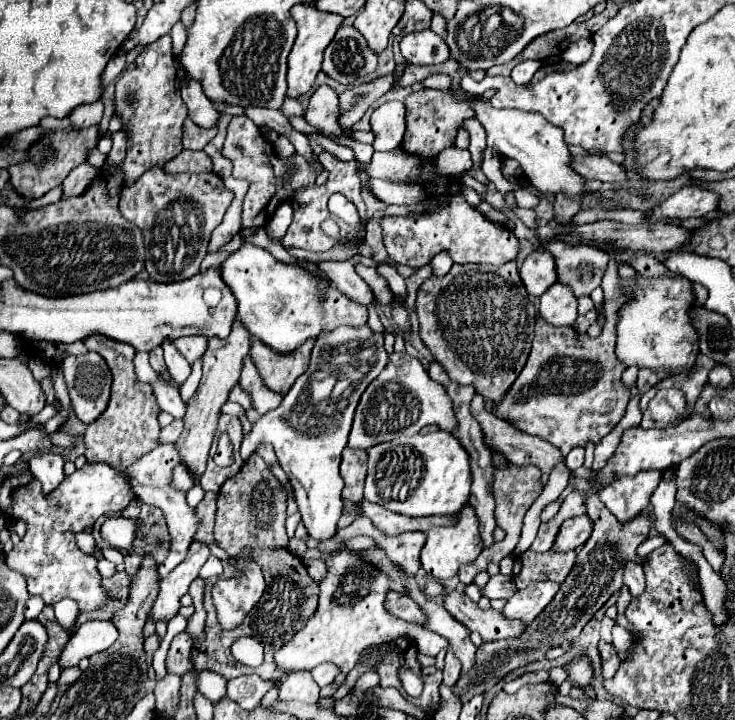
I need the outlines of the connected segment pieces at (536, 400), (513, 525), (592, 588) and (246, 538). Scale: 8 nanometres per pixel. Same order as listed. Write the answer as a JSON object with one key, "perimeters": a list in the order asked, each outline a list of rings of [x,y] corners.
{"perimeters":[[[[621,301],[607,311],[605,327],[601,335],[595,339],[591,339],[587,333],[577,333],[571,327],[555,327],[539,317],[535,323],[535,339],[529,359],[519,377],[515,379],[515,383],[503,395],[503,399],[493,405],[493,415],[513,423],[523,433],[537,435],[553,443],[555,447],[561,449],[563,457],[573,447],[585,445],[587,441],[599,443],[621,421],[621,417],[625,415],[625,407],[629,403],[629,389],[621,385],[621,373],[625,367],[621,367],[621,363],[617,363],[613,355],[615,347],[613,319],[617,319],[617,307],[621,307]]],[[[509,463],[499,469],[499,467],[493,467],[493,497],[495,497],[495,521],[497,521],[497,527],[505,529],[507,537],[501,541],[501,543],[495,543],[491,545],[489,549],[481,551],[481,555],[473,561],[473,563],[467,563],[461,567],[461,571],[458,571],[457,575],[461,583],[469,585],[473,581],[473,577],[479,573],[479,571],[487,571],[489,563],[501,563],[503,557],[511,555],[511,551],[515,549],[517,541],[519,541],[519,533],[521,533],[521,521],[527,513],[527,509],[531,507],[531,503],[535,503],[535,499],[541,495],[543,491],[543,485],[541,485],[541,471],[535,467],[535,465],[515,465],[515,463]]],[[[571,473],[569,485],[573,487],[575,493],[585,495],[585,507],[589,511],[589,517],[593,519],[593,533],[589,541],[583,545],[583,549],[577,553],[577,563],[573,571],[567,575],[567,579],[561,583],[557,597],[549,603],[549,607],[545,607],[545,611],[541,611],[541,615],[535,621],[527,625],[525,635],[521,635],[521,639],[481,643],[481,647],[477,649],[477,661],[473,671],[469,675],[459,677],[457,685],[453,687],[453,691],[461,695],[463,703],[467,703],[473,695],[481,695],[489,691],[509,671],[523,667],[531,661],[545,659],[543,655],[547,649],[569,647],[573,639],[581,633],[581,629],[589,623],[589,619],[595,615],[595,611],[599,611],[603,603],[623,585],[625,559],[639,561],[635,551],[637,551],[637,545],[649,535],[649,527],[651,527],[649,517],[643,513],[637,519],[633,519],[633,523],[627,523],[625,527],[621,527],[615,515],[599,501],[597,487],[593,487],[591,481],[581,481]]],[[[253,453],[241,471],[235,477],[229,477],[217,499],[217,523],[215,523],[215,541],[227,551],[227,555],[237,555],[241,547],[287,547],[285,533],[285,509],[287,493],[277,477],[271,473],[267,463]]]]}

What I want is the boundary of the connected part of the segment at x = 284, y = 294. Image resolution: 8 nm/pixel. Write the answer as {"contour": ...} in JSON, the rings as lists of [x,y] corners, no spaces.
{"contour":[[[241,243],[237,251],[227,255],[219,269],[225,285],[237,299],[237,315],[243,325],[255,339],[267,343],[277,353],[295,351],[305,339],[315,339],[323,329],[367,323],[367,307],[353,303],[335,287],[321,293],[315,279],[301,267],[277,261],[267,249],[253,243]]]}

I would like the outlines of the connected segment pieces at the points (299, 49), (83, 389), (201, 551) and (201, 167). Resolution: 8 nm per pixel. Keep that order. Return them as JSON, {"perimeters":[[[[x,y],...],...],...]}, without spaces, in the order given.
{"perimeters":[[[[299,3],[291,9],[291,15],[297,23],[297,39],[295,39],[295,45],[289,53],[289,71],[287,71],[287,83],[289,83],[289,91],[287,95],[289,97],[299,97],[303,93],[307,93],[315,79],[317,79],[317,73],[321,71],[321,61],[323,61],[323,51],[325,47],[331,43],[335,31],[339,29],[339,25],[343,23],[343,17],[341,15],[333,15],[333,13],[325,13],[325,11],[319,11],[315,5],[309,5],[309,3]]],[[[99,353],[67,356],[63,361],[63,375],[69,387],[75,415],[83,423],[97,419],[109,401],[111,371]]],[[[193,541],[187,557],[165,577],[161,579],[161,591],[153,605],[151,617],[169,621],[179,611],[179,599],[189,591],[189,583],[199,575],[199,569],[205,565],[207,557],[211,555],[207,543]]],[[[183,149],[177,159],[171,159],[163,167],[167,173],[177,175],[177,173],[207,173],[213,169],[211,157],[205,151],[191,151]]]]}

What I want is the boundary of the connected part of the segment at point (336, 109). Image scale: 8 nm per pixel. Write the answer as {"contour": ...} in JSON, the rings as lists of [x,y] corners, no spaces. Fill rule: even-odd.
{"contour":[[[329,85],[317,87],[317,91],[309,99],[305,121],[317,127],[323,135],[347,137],[345,129],[339,125],[339,117],[341,117],[341,107],[337,91],[331,89]]]}

